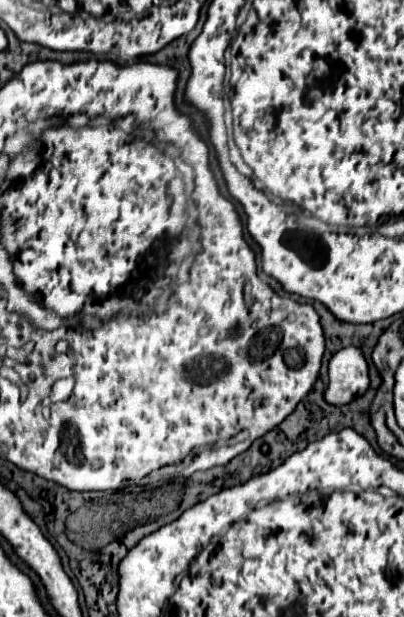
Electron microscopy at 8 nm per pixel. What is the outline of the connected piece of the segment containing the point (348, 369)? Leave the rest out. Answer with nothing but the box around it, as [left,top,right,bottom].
[325,346,369,404]

